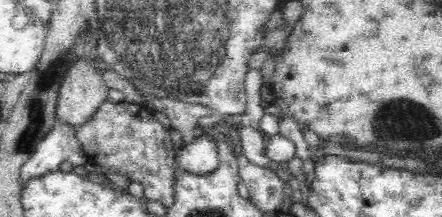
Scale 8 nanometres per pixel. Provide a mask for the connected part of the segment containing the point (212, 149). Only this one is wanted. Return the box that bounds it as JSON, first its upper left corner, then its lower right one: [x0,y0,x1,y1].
[179,134,220,178]

